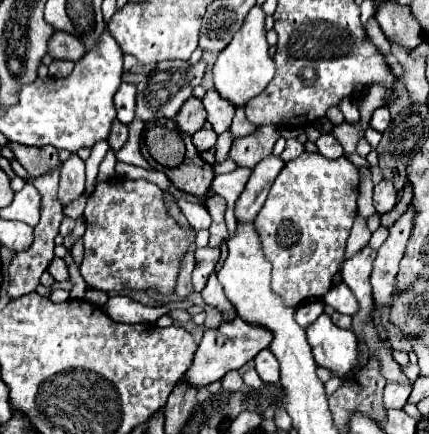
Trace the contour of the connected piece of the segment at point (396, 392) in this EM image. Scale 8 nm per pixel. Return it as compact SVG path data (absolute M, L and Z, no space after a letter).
M387 383L385 391L383 391L383 407L385 409L403 409L409 393L411 393L411 387L407 387L407 385Z

